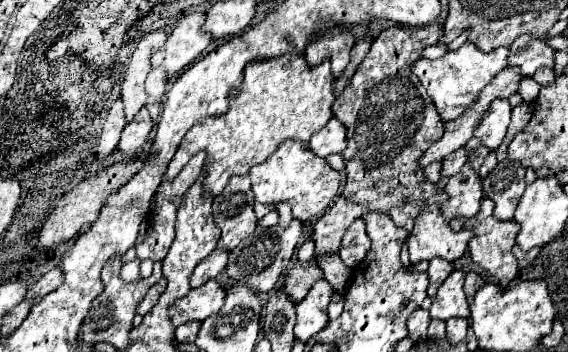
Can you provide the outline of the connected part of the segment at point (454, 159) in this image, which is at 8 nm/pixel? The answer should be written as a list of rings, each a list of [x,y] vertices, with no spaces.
[[[464,147],[456,149],[454,153],[450,153],[448,157],[444,157],[444,165],[442,165],[442,175],[448,177],[450,173],[458,173],[462,169],[462,165],[468,161],[468,153]]]

